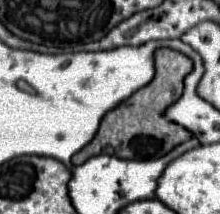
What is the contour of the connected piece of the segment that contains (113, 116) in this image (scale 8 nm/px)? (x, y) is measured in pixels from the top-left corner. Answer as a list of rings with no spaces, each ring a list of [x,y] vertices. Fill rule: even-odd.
[[[158,48],[154,52],[154,64],[156,74],[150,84],[140,88],[134,96],[118,104],[114,110],[110,110],[100,124],[100,130],[96,132],[94,140],[82,148],[74,158],[72,164],[84,164],[88,158],[98,154],[110,154],[118,158],[130,158],[130,160],[146,160],[146,158],[158,158],[162,154],[168,154],[174,146],[180,142],[192,138],[188,130],[182,130],[178,124],[166,124],[162,122],[162,112],[182,96],[184,90],[184,76],[192,70],[192,60],[184,56],[182,52],[174,52],[170,48]]]

